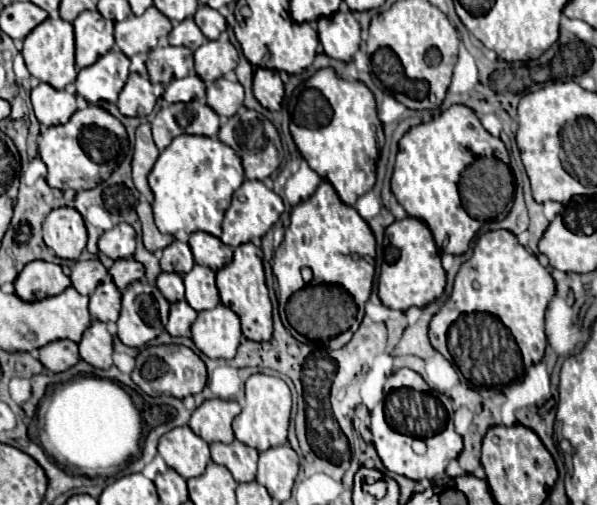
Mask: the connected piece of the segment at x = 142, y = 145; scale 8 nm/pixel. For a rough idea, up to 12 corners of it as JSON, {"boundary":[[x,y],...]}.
{"boundary":[[151,126],[137,128],[133,154],[135,188],[149,202],[153,192],[147,176],[159,150],[153,142]]}

